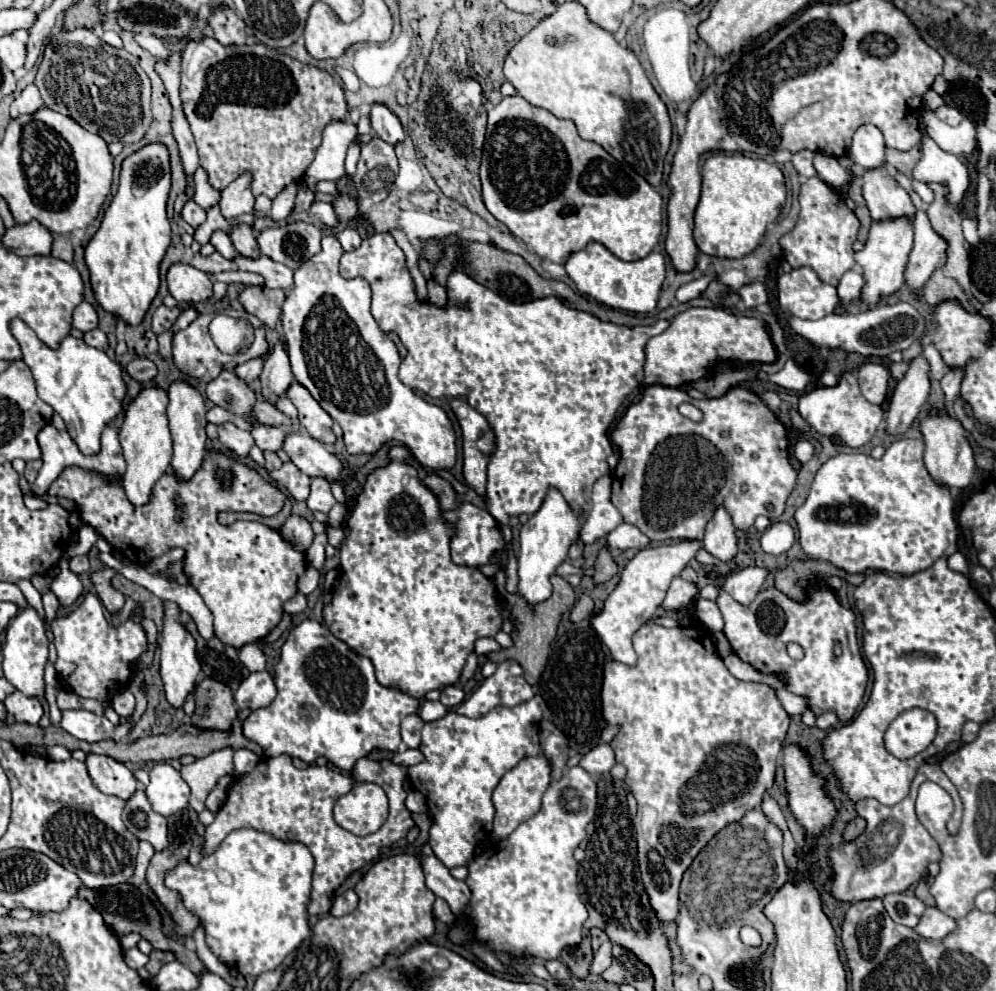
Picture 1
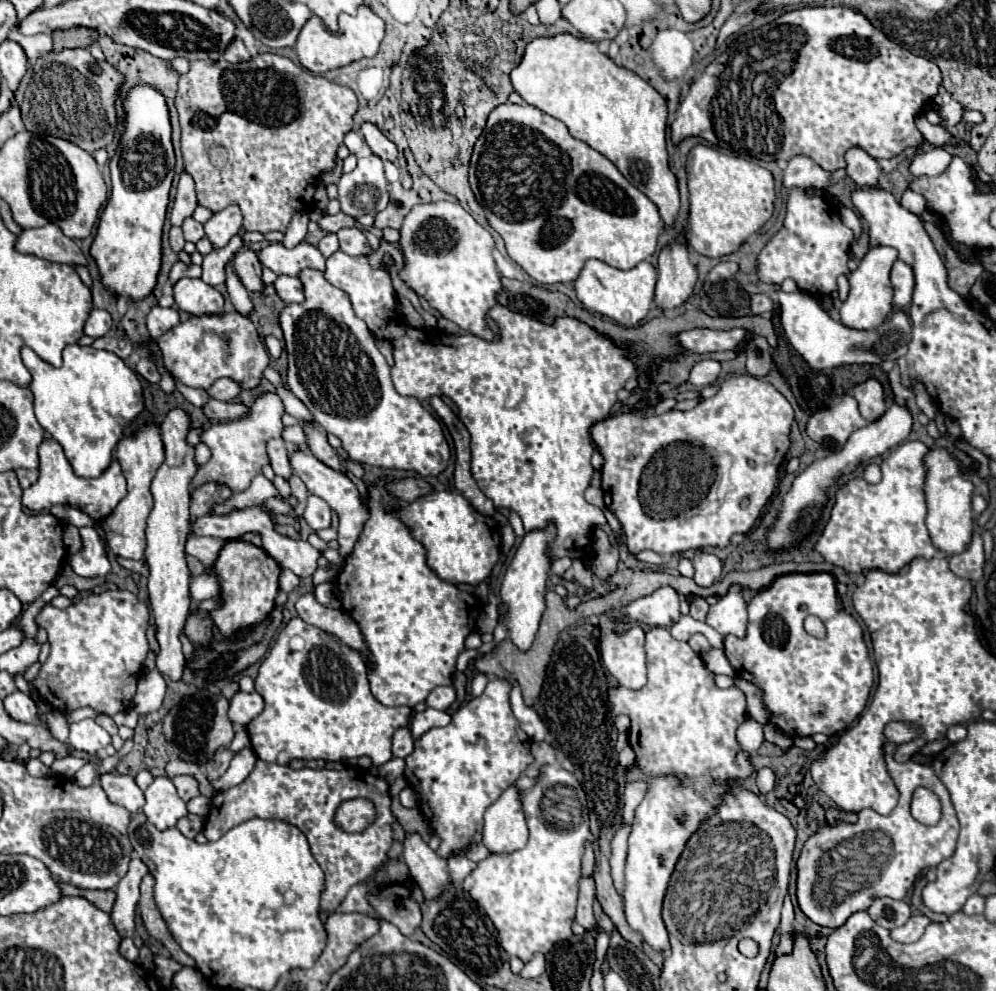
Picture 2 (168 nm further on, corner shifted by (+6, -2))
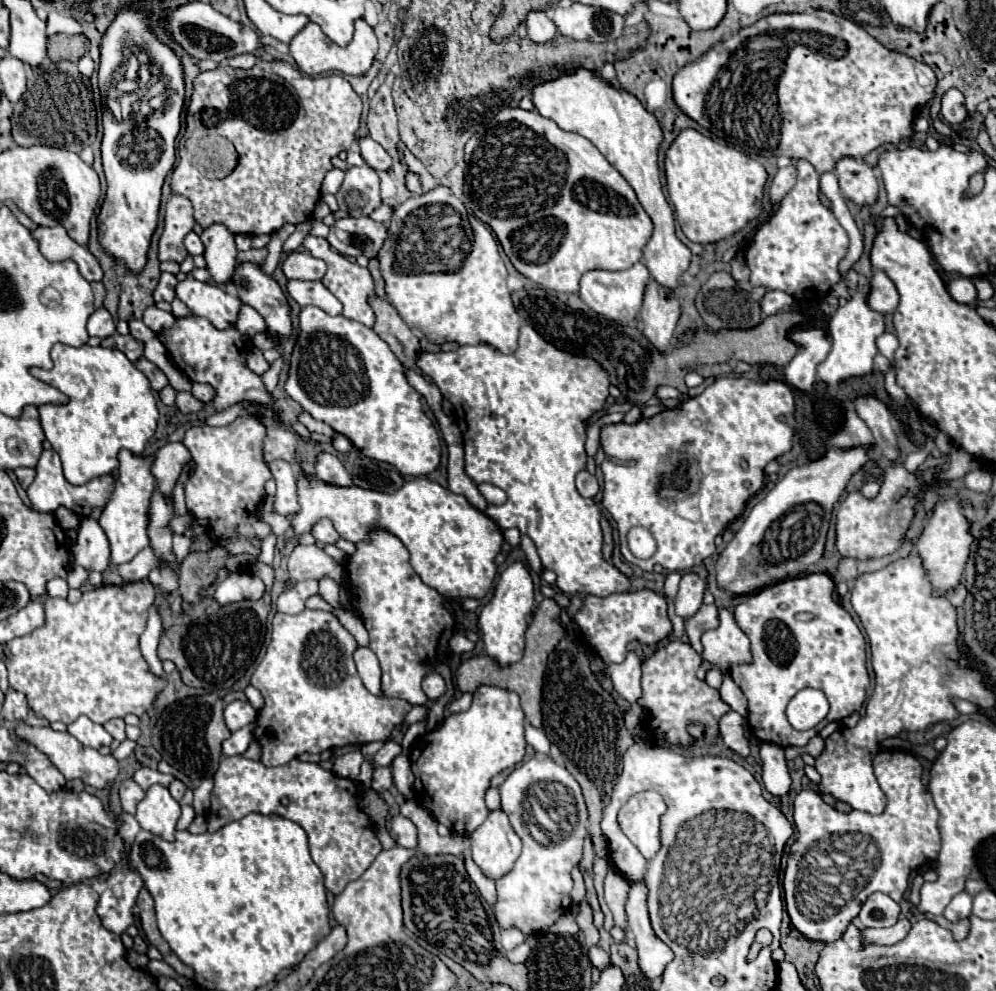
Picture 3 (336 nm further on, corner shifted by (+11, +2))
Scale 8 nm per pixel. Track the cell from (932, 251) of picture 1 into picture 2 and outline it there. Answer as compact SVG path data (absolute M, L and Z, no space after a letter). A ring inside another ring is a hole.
M896 261L892 267L892 287L894 287L894 305L896 307L906 307L912 301L914 293L914 271L908 263Z

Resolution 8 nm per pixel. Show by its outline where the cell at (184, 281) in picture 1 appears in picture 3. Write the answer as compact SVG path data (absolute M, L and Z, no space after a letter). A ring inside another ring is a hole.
M187 277L177 285L177 297L191 309L193 315L209 319L215 329L233 327L241 311L239 297L229 295L219 285L201 283L193 277Z

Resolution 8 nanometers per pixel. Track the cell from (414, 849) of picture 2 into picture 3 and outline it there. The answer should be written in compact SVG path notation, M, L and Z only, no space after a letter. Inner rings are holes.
M395 815L395 817L391 817L389 823L391 823L389 835L397 841L397 845L401 845L401 847L417 845L417 827L413 825L411 819L407 819L403 815Z

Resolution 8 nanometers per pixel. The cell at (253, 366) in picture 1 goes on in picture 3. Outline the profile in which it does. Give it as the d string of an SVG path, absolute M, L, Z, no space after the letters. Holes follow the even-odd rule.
M193 383L193 397L199 399L201 403L209 403L213 399L213 387L211 385L203 385L203 383Z

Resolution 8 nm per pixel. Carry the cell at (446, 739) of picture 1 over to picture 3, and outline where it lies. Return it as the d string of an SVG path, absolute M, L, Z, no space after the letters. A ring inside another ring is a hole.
M483 685L473 693L469 711L445 717L435 731L425 733L411 749L415 801L429 809L453 835L469 835L489 815L485 791L491 777L521 763L525 745L525 715L517 693Z

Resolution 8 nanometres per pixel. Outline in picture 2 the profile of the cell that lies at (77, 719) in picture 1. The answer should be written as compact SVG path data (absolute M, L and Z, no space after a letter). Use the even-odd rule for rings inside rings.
M82 719L70 725L68 743L78 751L98 753L100 749L110 745L110 735L100 725L96 725L94 719Z

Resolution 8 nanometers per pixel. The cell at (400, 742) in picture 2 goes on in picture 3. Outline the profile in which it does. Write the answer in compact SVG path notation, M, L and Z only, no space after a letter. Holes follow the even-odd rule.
M389 741L383 745L381 751L377 751L377 755L373 757L373 765L375 767L389 767L391 761L401 753L401 745L397 745L395 741Z

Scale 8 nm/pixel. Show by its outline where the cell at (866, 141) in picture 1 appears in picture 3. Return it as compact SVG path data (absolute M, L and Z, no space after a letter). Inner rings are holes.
M843 157L835 165L839 187L845 199L857 207L873 207L877 201L877 179L873 169L865 161Z

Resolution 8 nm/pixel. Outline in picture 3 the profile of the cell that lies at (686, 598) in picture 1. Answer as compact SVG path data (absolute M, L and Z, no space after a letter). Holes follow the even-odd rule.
M631 591L631 593L615 593L609 597L585 595L581 609L575 613L573 621L579 625L583 639L591 649L603 659L603 673L597 673L597 681L609 677L607 667L611 663L623 663L627 657L627 643L639 641L645 645L657 645L671 633L671 621L667 617L667 601L663 595L653 591Z

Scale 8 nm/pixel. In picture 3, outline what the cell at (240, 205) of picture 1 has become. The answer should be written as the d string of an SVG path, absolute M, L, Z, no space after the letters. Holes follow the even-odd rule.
M211 225L201 233L207 271L217 283L231 281L237 267L237 247L225 225Z

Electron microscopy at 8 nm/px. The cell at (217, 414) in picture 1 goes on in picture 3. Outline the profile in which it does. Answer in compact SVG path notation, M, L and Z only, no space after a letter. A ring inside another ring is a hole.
M167 443L161 449L157 449L151 473L157 481L159 493L163 493L165 499L171 499L177 479L189 461L189 449L185 449L183 443Z

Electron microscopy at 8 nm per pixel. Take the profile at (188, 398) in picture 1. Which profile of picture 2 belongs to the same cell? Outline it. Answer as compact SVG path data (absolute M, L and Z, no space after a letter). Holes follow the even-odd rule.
M170 409L164 417L162 425L162 439L166 449L166 459L160 465L154 481L152 481L152 497L154 497L154 509L148 517L146 525L146 563L150 565L148 575L148 593L150 593L150 609L154 615L156 625L156 639L160 643L160 653L156 655L156 667L158 671L178 681L184 671L184 653L180 643L180 633L184 631L186 617L190 615L190 597L188 597L188 583L190 573L184 561L184 543L188 539L188 527L190 527L190 481L198 471L198 465L194 461L194 447L188 443L188 431L190 431L190 415L184 409Z

